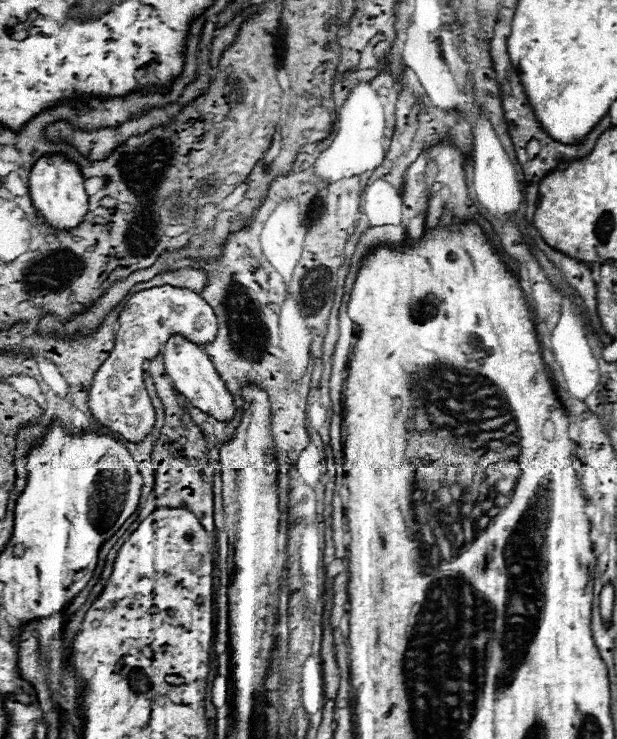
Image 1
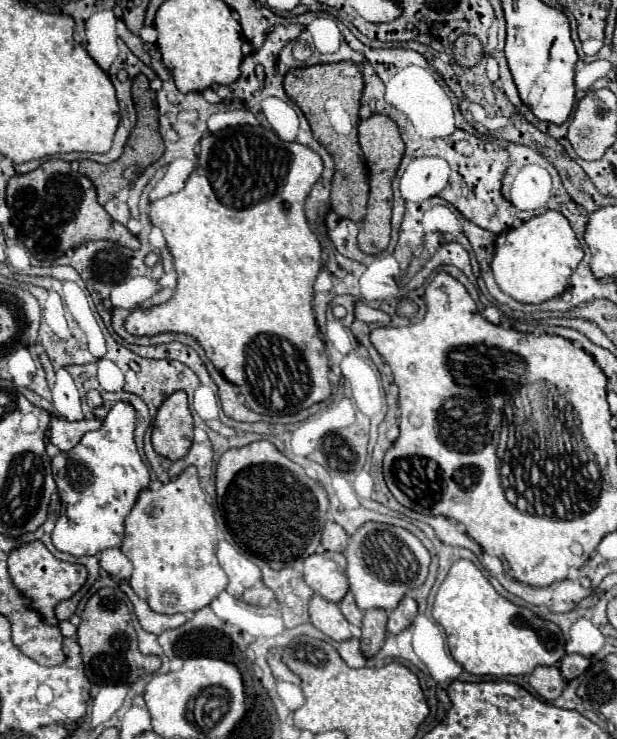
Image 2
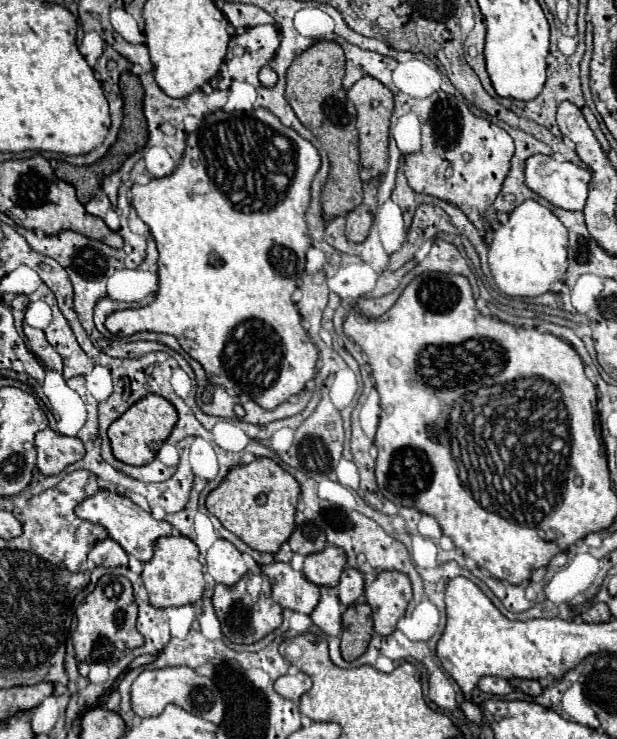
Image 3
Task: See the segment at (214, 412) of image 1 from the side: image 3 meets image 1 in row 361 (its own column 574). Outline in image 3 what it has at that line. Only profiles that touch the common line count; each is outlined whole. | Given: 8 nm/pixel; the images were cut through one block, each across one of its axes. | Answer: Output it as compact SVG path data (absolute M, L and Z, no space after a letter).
M534 154L526 160L524 168L524 182L530 190L540 194L550 204L564 208L564 210L582 210L586 196L588 196L588 182L590 182L590 170L584 166L576 166L572 162L560 162L556 156L546 154Z

